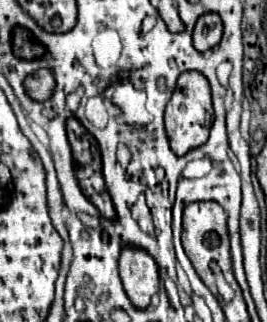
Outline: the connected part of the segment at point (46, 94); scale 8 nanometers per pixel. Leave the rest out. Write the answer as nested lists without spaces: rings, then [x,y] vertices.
[[[41,68],[33,74],[29,74],[27,80],[25,80],[25,90],[35,102],[45,102],[47,98],[51,98],[51,94],[55,90],[53,72],[47,70],[47,68]]]

